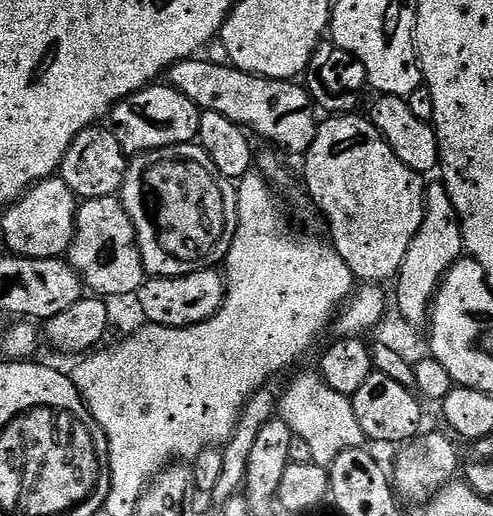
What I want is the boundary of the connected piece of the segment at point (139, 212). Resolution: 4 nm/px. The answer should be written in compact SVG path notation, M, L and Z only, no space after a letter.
M165 146L133 155L126 163L120 201L134 225L138 250L142 254L142 268L147 275L179 278L192 272L213 270L225 263L238 227L238 192L235 183L224 177L216 164L212 164L202 146Z

